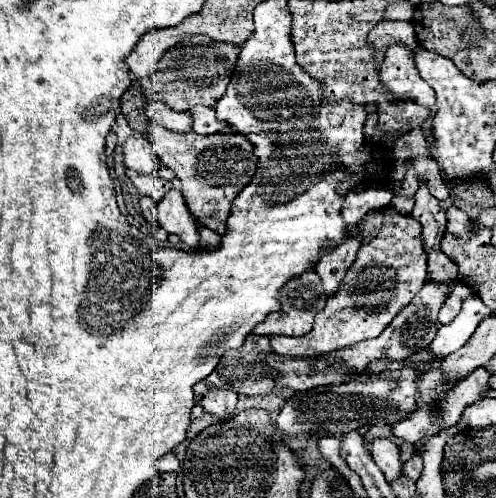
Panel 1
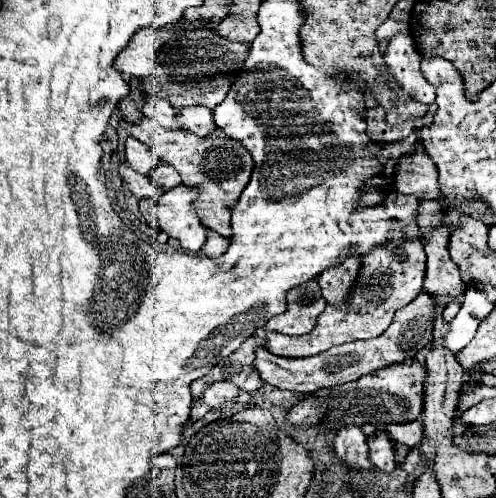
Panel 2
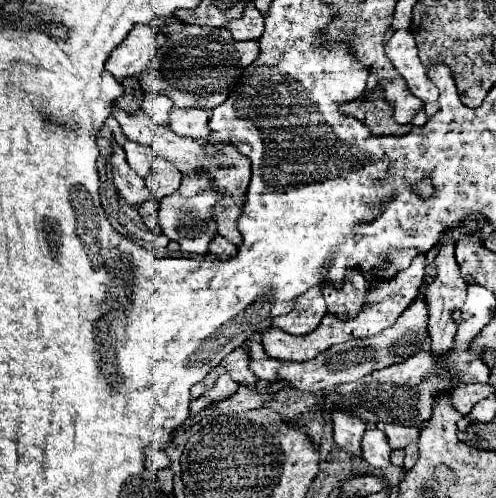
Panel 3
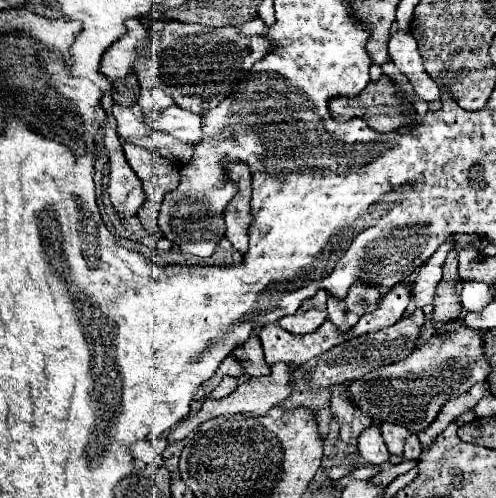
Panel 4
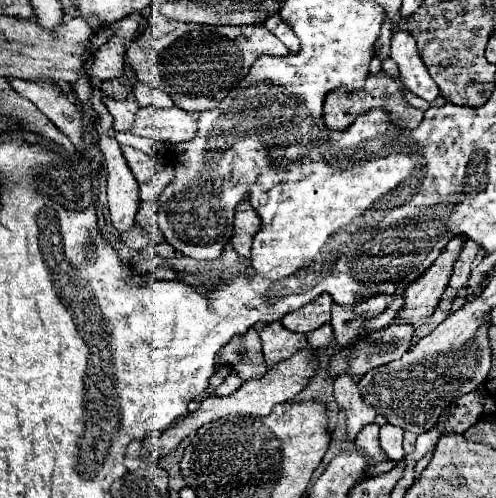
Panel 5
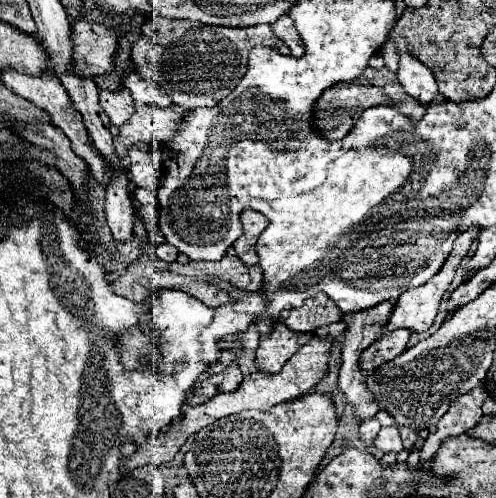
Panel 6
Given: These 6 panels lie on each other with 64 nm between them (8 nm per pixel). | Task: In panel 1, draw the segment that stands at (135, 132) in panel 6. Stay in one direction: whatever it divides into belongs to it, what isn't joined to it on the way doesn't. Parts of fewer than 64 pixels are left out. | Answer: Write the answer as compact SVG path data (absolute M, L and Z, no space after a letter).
M194 106L192 110L192 116L194 116L194 132L196 134L218 134L218 132L232 132L232 126L218 120L216 118L216 112L214 108L208 108L208 106Z

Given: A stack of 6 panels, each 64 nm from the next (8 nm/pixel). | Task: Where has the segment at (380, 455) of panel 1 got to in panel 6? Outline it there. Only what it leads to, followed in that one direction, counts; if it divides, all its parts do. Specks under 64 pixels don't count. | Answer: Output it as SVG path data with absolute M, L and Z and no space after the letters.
M376 418L372 420L366 420L364 424L360 424L360 440L366 444L366 446L372 446L372 440L376 438L376 434L380 432L380 422Z

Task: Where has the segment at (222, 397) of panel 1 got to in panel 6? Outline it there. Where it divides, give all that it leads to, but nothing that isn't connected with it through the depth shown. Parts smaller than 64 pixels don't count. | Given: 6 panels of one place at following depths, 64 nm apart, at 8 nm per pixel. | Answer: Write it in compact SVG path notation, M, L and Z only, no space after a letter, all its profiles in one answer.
M232 364L230 368L224 370L224 380L220 384L220 392L234 392L242 382L242 372L236 364Z

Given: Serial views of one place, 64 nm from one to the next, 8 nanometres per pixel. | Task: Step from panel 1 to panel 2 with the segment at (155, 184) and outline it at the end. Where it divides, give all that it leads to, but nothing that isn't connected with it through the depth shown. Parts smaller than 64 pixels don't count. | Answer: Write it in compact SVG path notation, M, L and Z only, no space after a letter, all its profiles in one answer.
M124 162L120 164L120 176L126 184L126 188L136 196L136 198L152 198L158 200L164 194L164 188L156 188L156 184L152 184L150 176L142 176L138 172L134 172L130 166L126 166Z

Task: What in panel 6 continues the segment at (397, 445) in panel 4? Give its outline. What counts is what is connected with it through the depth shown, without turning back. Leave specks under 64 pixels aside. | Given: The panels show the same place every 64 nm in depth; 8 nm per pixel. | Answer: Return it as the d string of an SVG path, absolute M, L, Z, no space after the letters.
M390 426L390 428L382 428L374 440L374 446L380 448L382 452L394 452L394 454L400 454L404 450L402 446L402 440L400 440L400 432L396 426Z

